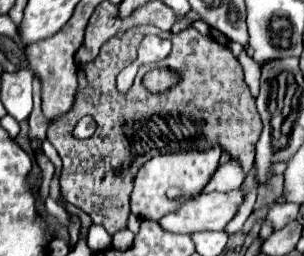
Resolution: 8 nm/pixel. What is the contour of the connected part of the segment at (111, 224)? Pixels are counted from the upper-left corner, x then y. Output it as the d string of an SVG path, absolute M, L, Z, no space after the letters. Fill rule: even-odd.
M136 26L118 34L102 46L96 60L78 66L78 90L72 108L48 122L46 136L64 162L60 192L66 202L80 206L86 214L90 214L94 224L104 226L108 234L116 234L128 224L134 176L140 166L152 158L152 150L172 154L192 150L200 152L220 146L236 158L240 166L244 166L244 174L250 174L254 166L254 144L262 132L262 122L254 102L256 100L244 82L242 66L230 48L204 38L194 28L170 34L158 30L156 26ZM154 32L158 32L160 38L172 40L172 52L158 64L142 64L130 92L120 94L116 90L118 72L136 60L140 42L146 34ZM154 66L178 66L182 82L166 94L150 94L142 86L142 76ZM86 114L96 120L98 128L88 140L78 140L72 136L72 130Z

